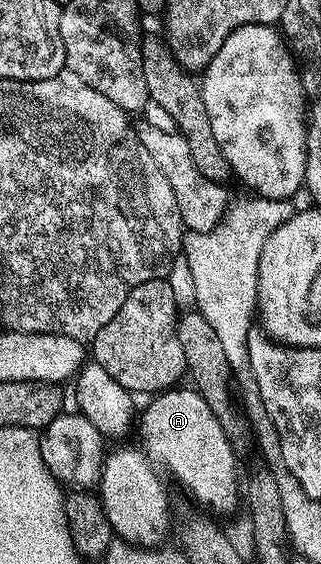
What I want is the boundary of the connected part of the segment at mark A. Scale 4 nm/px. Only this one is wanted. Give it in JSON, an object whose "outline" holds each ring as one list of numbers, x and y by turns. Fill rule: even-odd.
{"outline":[[173,387,170,389,164,390,162,393,157,393,155,396,151,398,152,401,148,406,143,406,142,412,138,417,138,425,140,421,140,441,144,444,144,453,140,449,135,449,134,446,128,445,125,449,116,449,107,454,104,459,104,466,102,467,102,471,100,472,100,480,98,482,98,496,100,499,100,506,102,507,102,511,106,515,106,519,110,523,110,527,112,528,113,534,121,542,135,545,137,547,156,547,161,544,160,541,164,536,168,533,168,493,164,490,164,485,160,482,160,477,156,474,156,469,152,466,152,461,157,461,160,465,165,465,166,468,172,472,172,477,177,481,178,484,181,485,182,488,185,489,186,492,189,493,190,496,193,497,194,500,197,501,200,505,205,505,208,509,213,509,216,513,228,513,232,508,235,507,236,501,238,505,238,477,236,481,236,453,237,450,234,448,231,441,228,440,228,436,226,435,226,431,222,427,222,423,219,419,214,415,214,411,210,411,210,403,206,403,206,399,202,399,202,395,196,392,195,388,187,387,188,389,184,389,185,387]]}

